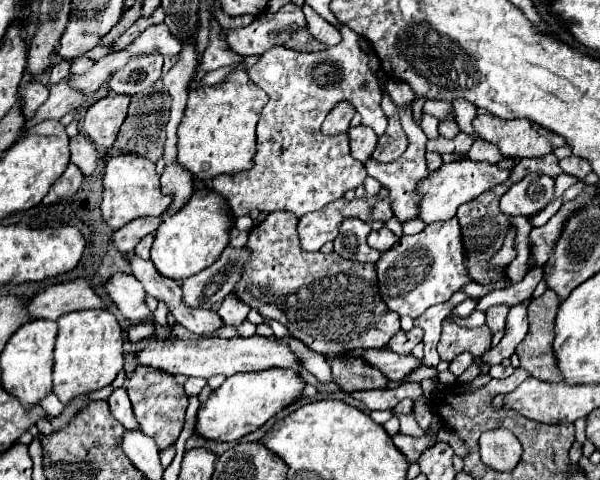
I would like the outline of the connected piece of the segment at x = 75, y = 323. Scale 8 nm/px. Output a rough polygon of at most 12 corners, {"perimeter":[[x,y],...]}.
{"perimeter":[[109,309],[57,319],[53,393],[111,385],[123,329]]}

